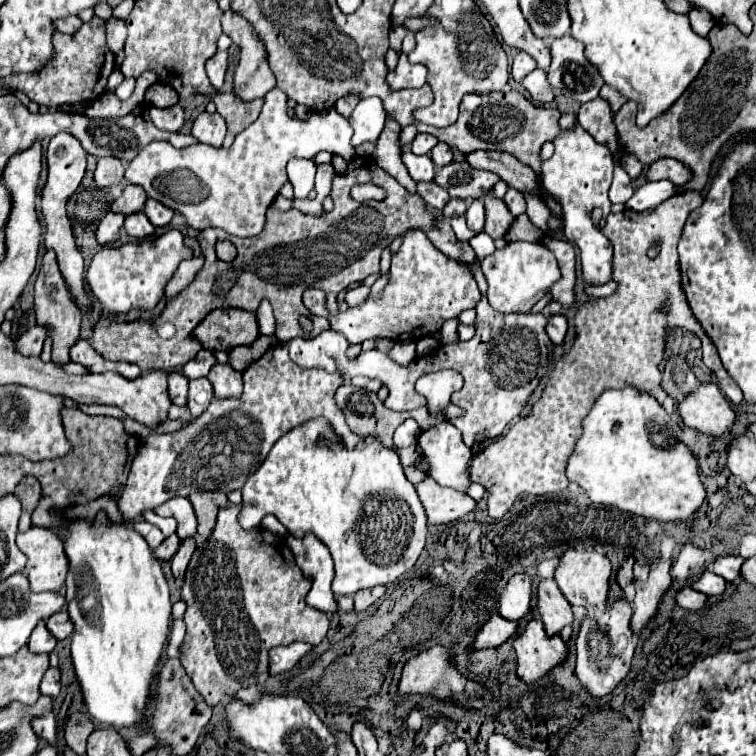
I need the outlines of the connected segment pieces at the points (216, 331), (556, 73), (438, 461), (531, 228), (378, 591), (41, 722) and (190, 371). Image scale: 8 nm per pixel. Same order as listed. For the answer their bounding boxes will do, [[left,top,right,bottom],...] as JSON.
[[194,308,260,352],[548,36,604,100],[418,420,472,492],[504,214,544,242],[354,586,386,612],[31,712,57,745],[182,350,216,380]]

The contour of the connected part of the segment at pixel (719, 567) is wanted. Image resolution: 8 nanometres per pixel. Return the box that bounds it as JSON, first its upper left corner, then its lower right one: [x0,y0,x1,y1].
[714,556,742,582]

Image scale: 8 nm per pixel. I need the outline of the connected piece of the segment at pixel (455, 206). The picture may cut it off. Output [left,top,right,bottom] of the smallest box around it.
[442,198,468,218]

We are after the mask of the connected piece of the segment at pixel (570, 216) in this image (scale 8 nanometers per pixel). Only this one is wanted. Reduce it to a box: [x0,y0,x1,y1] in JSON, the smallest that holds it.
[542,112,612,284]

